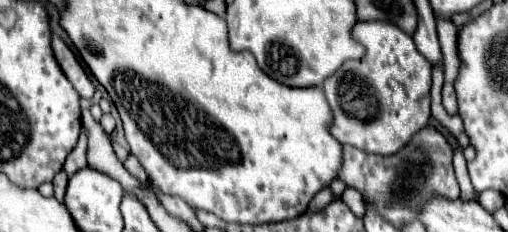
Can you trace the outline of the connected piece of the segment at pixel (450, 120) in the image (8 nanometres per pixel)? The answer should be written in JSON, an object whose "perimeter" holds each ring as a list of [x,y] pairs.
{"perimeter":[[[433,67],[433,87],[431,87],[431,111],[435,121],[441,125],[445,133],[451,133],[457,139],[457,147],[465,149],[469,145],[467,135],[463,131],[463,121],[459,115],[447,115],[441,105],[441,87],[443,87],[443,71]]]}

